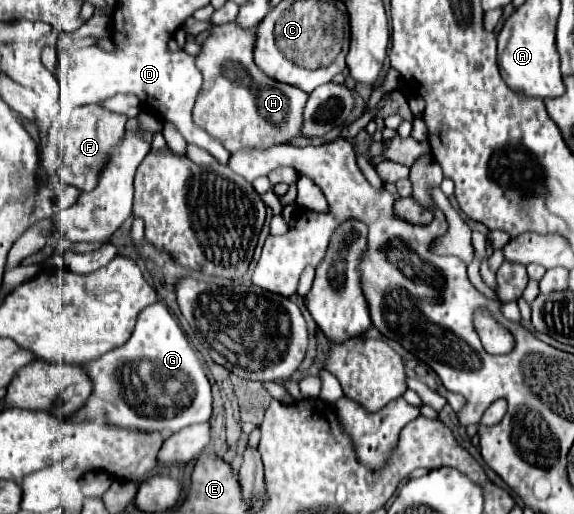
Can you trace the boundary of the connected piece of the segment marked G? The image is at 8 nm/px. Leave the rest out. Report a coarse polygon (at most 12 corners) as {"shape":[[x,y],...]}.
{"shape":[[164,303],[86,365],[76,421],[176,433],[212,417],[204,365]]}

